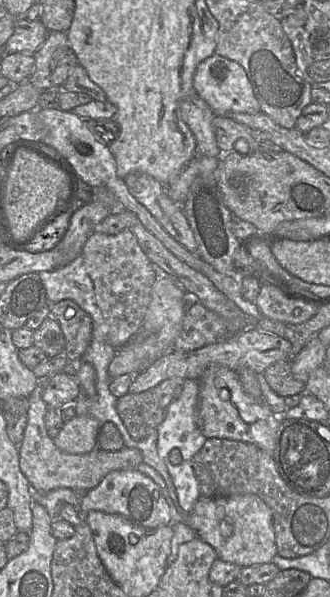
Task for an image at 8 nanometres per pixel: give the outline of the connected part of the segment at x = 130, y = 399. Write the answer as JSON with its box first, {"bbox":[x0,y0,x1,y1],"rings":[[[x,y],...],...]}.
{"bbox":[117,388,167,440],"rings":[[[151,388],[141,393],[127,393],[117,400],[117,412],[130,436],[135,440],[145,439],[153,430],[157,429],[166,416],[167,408],[160,405],[153,393],[154,388]]]}

